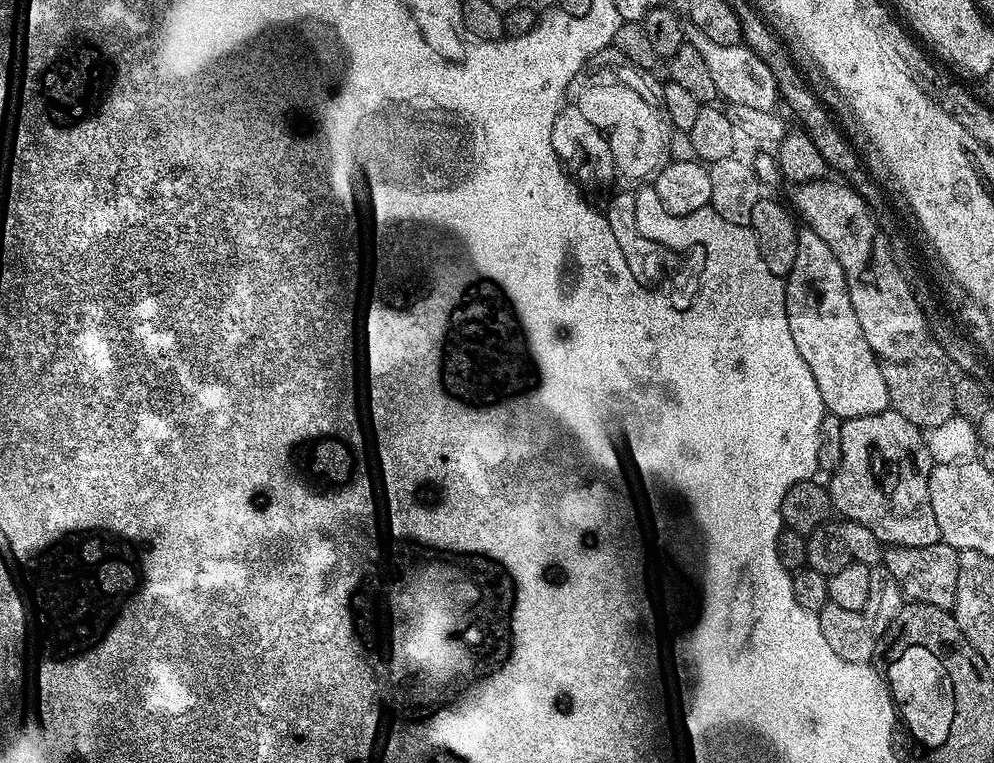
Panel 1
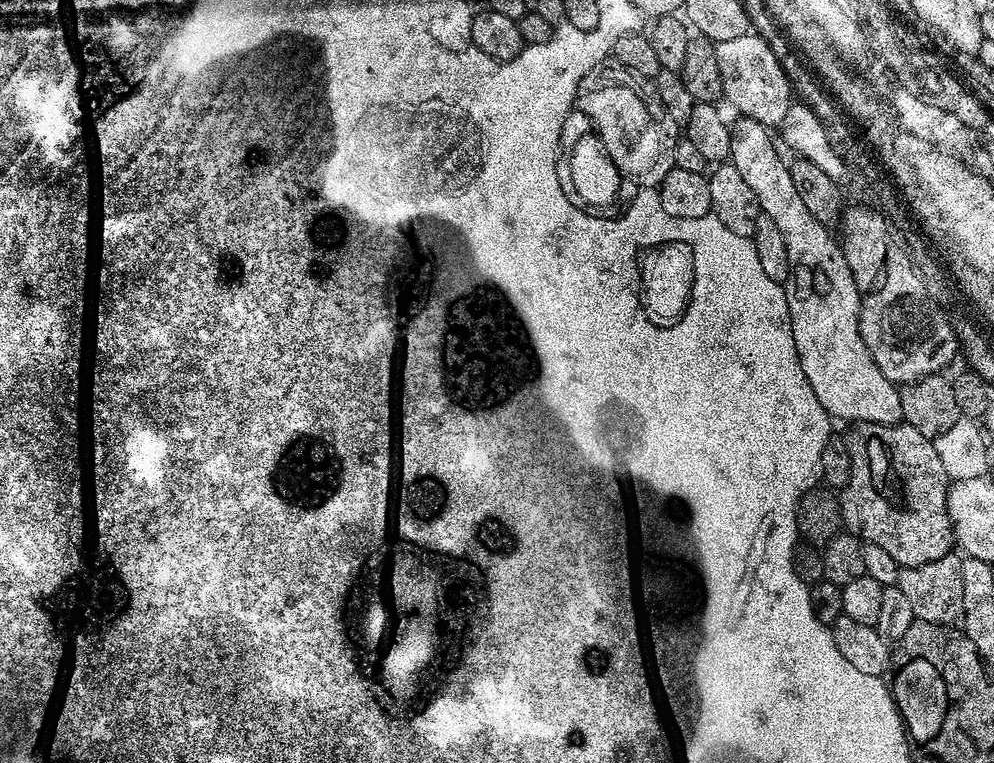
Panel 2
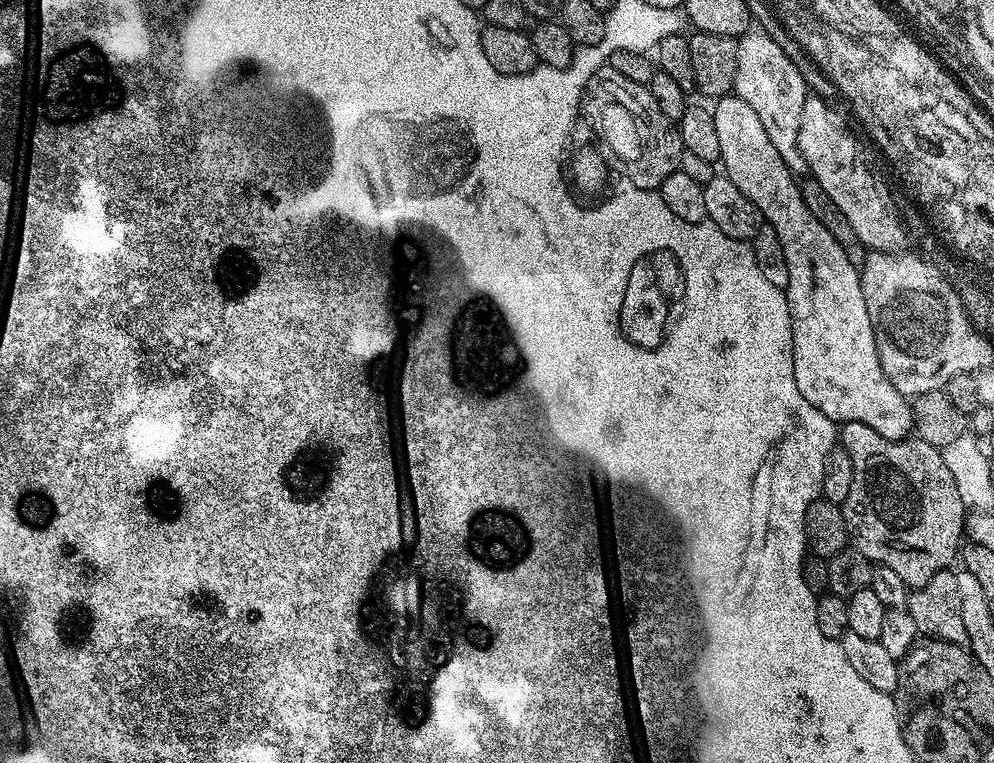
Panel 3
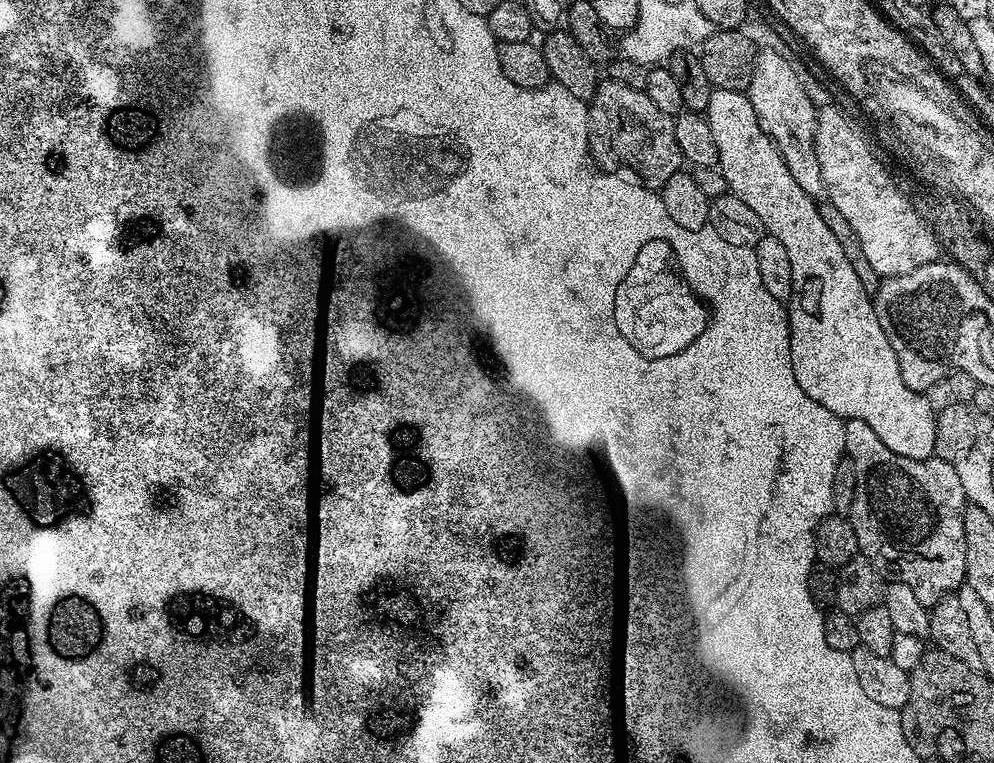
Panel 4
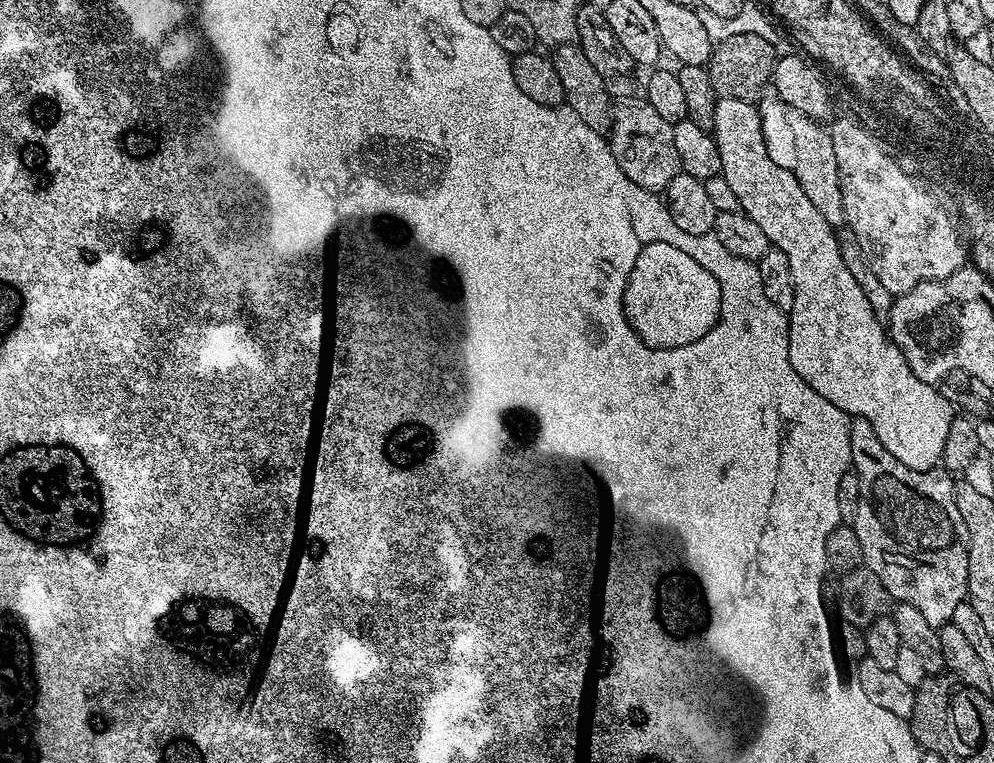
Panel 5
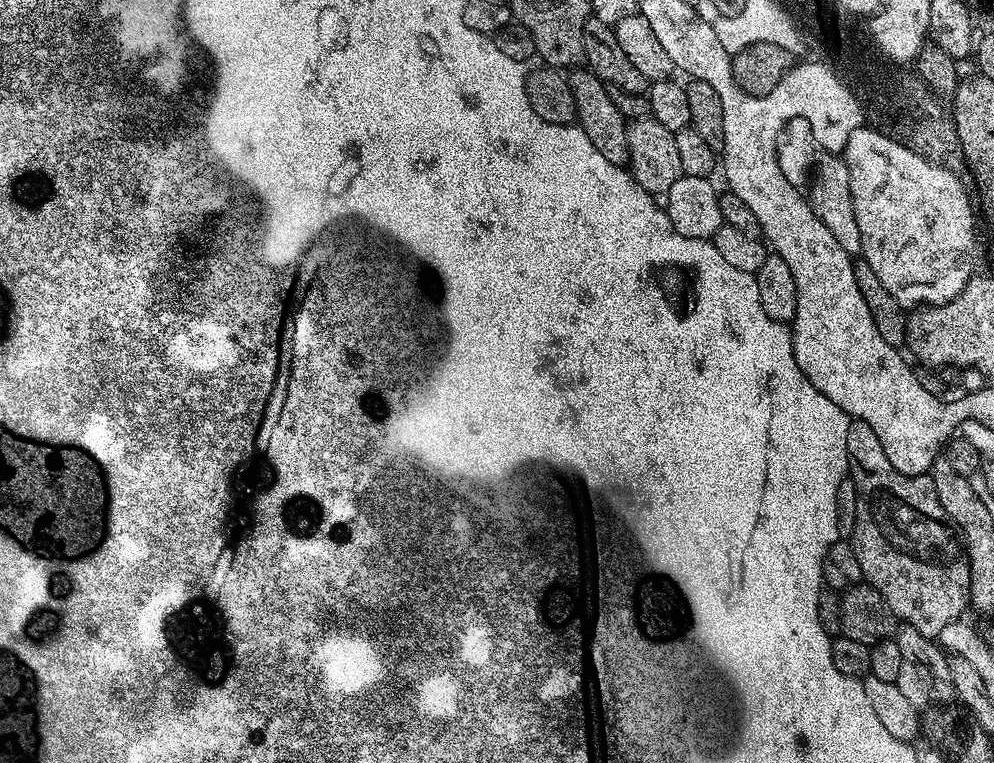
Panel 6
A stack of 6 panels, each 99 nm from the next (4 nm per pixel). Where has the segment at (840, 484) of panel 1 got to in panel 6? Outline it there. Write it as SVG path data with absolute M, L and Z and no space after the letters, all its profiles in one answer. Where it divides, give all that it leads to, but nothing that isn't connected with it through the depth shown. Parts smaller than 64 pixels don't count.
M853 419L849 423L848 429L846 430L846 454L848 455L850 478L855 482L856 489L858 490L858 514L856 515L856 521L850 533L850 543L856 550L858 572L864 575L861 577L867 583L880 591L882 598L886 598L886 602L890 606L892 613L896 616L897 621L903 622L909 628L918 630L923 636L939 637L940 631L944 627L950 626L950 622L959 620L965 615L964 607L967 609L970 604L968 596L970 594L971 578L968 551L964 549L964 542L956 525L952 523L952 519L948 517L946 510L942 510L942 502L938 502L936 483L932 480L931 475L928 474L923 476L907 476L898 470L894 470L894 466L882 446L882 442L878 442L878 434L874 434L874 430L870 430L870 426L864 420Z

